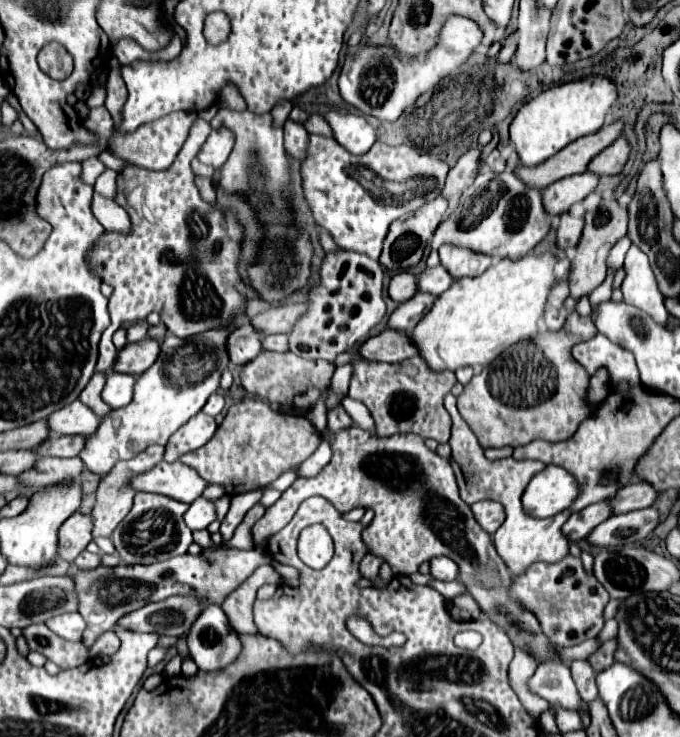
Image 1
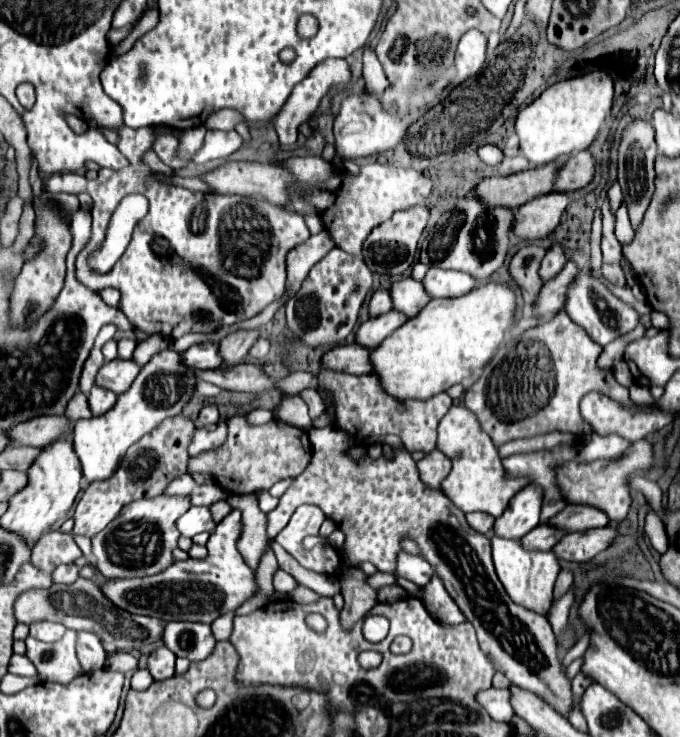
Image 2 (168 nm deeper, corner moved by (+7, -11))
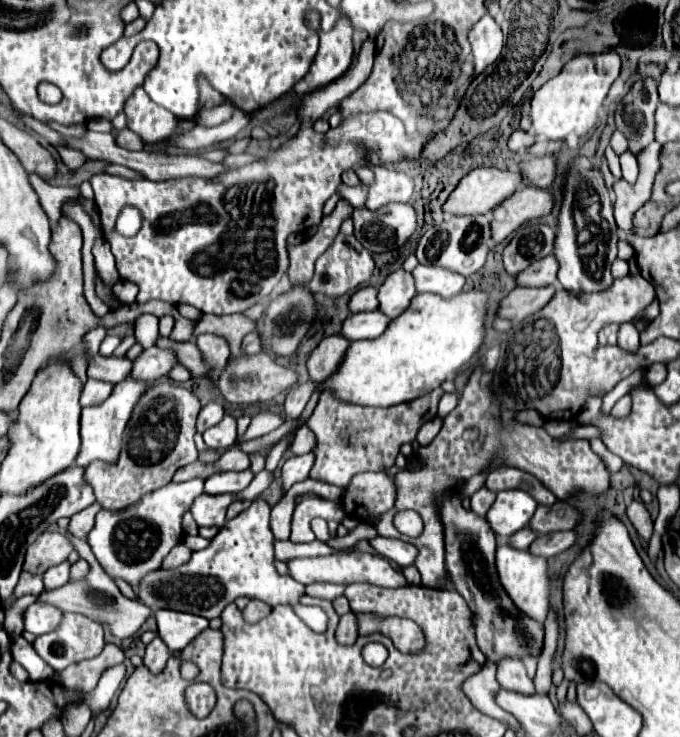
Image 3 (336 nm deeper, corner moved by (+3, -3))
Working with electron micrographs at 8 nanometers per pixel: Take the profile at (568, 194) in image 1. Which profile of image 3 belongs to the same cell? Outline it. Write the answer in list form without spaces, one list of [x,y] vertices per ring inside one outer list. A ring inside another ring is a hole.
[[[520,186],[510,198],[500,202],[492,210],[490,230],[492,240],[500,244],[510,232],[522,226],[526,220],[540,218],[552,210],[554,198],[548,190],[536,186]]]

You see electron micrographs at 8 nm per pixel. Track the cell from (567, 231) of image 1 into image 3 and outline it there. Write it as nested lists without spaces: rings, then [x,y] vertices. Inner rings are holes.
[[[550,254],[536,264],[530,264],[526,270],[516,274],[516,286],[530,286],[530,288],[540,288],[540,286],[556,286],[556,272],[558,272],[558,262]]]

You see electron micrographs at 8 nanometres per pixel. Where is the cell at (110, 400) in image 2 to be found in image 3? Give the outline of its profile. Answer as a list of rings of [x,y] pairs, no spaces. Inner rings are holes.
[[[88,378],[86,384],[84,384],[84,390],[82,390],[82,396],[80,396],[80,404],[82,404],[82,406],[102,404],[102,400],[108,398],[108,394],[112,392],[112,388],[114,388],[114,386],[108,384],[108,382]]]

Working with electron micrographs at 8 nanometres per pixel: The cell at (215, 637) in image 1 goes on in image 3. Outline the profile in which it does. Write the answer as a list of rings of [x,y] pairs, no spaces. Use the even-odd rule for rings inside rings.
[[[158,610],[158,636],[164,640],[170,652],[180,652],[196,634],[208,628],[208,620],[176,610]]]

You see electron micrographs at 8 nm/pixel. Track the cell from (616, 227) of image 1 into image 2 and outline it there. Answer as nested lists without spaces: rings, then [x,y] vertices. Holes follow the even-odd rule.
[[[568,262],[564,270],[560,270],[552,280],[544,282],[544,288],[540,290],[540,300],[536,302],[534,314],[558,314],[566,308],[568,300],[568,286],[578,278],[580,268],[574,262]]]

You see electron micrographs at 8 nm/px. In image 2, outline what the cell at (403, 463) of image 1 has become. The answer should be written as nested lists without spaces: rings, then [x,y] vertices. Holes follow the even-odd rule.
[[[334,424],[312,428],[308,434],[312,442],[312,464],[308,464],[292,488],[280,498],[280,504],[268,514],[268,538],[274,540],[280,534],[298,506],[314,504],[346,534],[342,550],[350,566],[372,562],[380,572],[396,574],[396,558],[402,552],[402,540],[414,540],[420,548],[420,556],[432,564],[452,600],[460,604],[466,620],[476,628],[480,648],[496,660],[498,670],[504,672],[514,686],[538,694],[554,710],[566,714],[574,698],[548,618],[508,598],[494,572],[490,540],[456,516],[452,502],[440,488],[430,488],[420,480],[412,454],[394,448],[392,460],[384,454],[378,458],[366,454],[354,460],[350,450],[356,442],[344,436]]]

